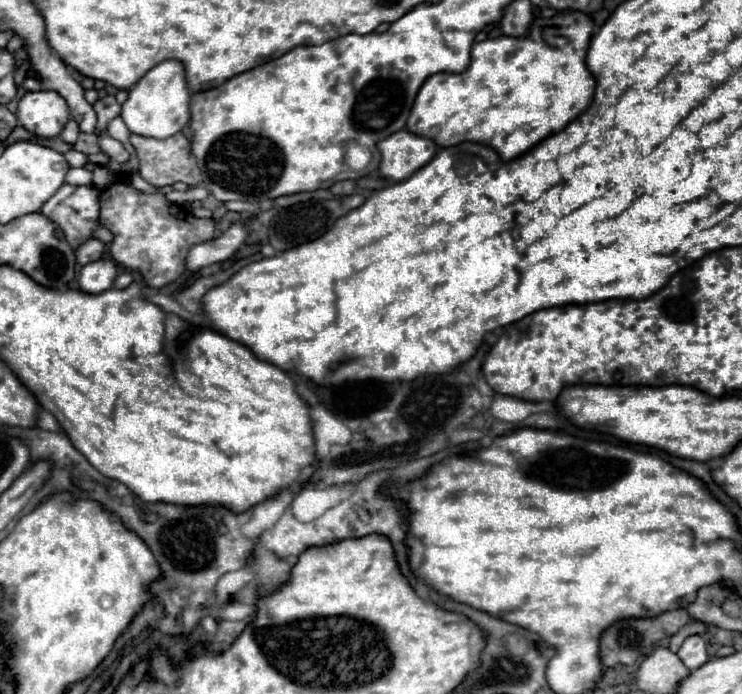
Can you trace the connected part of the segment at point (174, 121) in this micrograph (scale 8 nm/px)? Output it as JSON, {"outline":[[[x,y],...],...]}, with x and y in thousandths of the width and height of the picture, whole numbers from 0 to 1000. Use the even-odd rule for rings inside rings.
{"outline":[[[222,86],[204,98],[177,130],[174,141],[166,150],[163,170],[168,173],[171,184],[179,193],[187,196],[204,196],[204,199],[228,199],[239,190],[244,190],[257,164],[255,164],[255,141],[257,130],[252,127],[249,115],[249,95],[241,86]]]}

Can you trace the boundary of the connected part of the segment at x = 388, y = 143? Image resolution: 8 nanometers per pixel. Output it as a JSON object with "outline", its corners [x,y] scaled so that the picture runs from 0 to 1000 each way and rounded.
{"outline":[[[538,187],[522,196],[508,207],[508,213],[513,219],[513,254],[532,262],[551,256],[562,242],[573,239],[592,216],[584,202],[549,187]]]}

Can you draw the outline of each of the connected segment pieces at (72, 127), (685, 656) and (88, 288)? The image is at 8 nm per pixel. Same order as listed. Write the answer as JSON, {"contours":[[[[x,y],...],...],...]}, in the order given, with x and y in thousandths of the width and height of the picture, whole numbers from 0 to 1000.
{"contours":[[[[93,173],[88,187],[82,190],[82,202],[88,202],[90,207],[101,207],[104,205],[104,193],[106,193],[106,182],[101,173]]],[[[929,916],[918,934],[915,934],[915,948],[920,951],[920,957],[929,963],[929,965],[937,965],[942,963],[945,957],[950,957],[956,951],[953,945],[953,937],[950,937],[950,922],[945,916]]],[[[136,372],[109,386],[106,412],[117,424],[136,424],[152,412],[155,398],[158,398],[158,380],[150,372]]]]}

